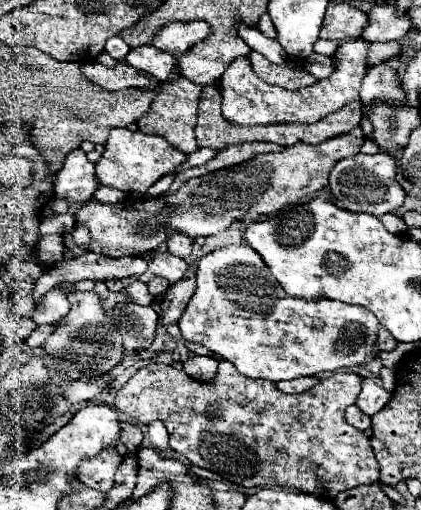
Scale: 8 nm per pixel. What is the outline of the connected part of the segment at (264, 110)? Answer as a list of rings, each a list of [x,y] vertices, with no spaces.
[[[362,38],[356,42],[346,42],[333,55],[336,70],[326,80],[318,80],[314,86],[296,92],[264,82],[250,68],[250,60],[246,56],[240,56],[226,68],[226,74],[222,74],[222,78],[218,80],[222,92],[222,114],[226,120],[242,126],[266,126],[266,124],[280,124],[280,122],[314,124],[324,116],[328,116],[330,112],[338,112],[344,104],[360,98],[358,92],[360,92],[362,76],[366,74],[368,68],[364,62],[368,54],[368,46],[370,44]]]

